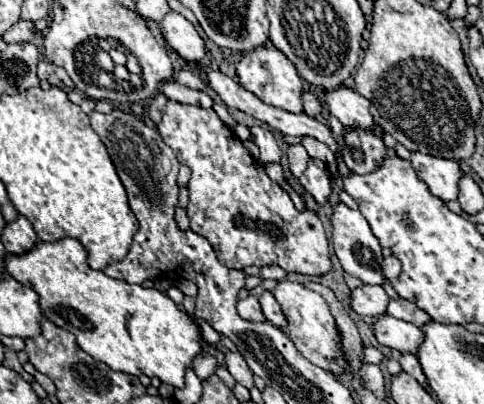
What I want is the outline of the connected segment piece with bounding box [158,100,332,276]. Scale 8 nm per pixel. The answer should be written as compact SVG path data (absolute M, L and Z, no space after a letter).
M168 102L164 108L162 122L158 124L162 140L174 150L180 164L186 164L192 170L188 190L190 202L186 206L190 216L190 230L204 236L214 248L218 260L228 268L246 268L246 266L270 266L278 264L286 272L300 274L326 274L330 270L328 258L328 238L324 234L322 222L312 210L298 212L290 196L268 178L266 170L250 156L242 146L236 134L232 134L214 110L200 110L198 106L184 106L180 102Z

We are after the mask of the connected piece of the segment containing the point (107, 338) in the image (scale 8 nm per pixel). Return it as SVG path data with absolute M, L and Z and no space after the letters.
M74 238L38 242L24 256L6 256L4 264L12 278L40 294L40 306L48 320L70 330L84 352L88 352L94 360L108 364L112 370L134 376L146 374L148 378L156 376L174 388L184 388L184 374L188 368L192 368L192 360L198 354L216 354L216 346L204 342L200 326L192 320L192 316L180 310L180 306L174 304L166 294L158 292L156 288L144 288L140 284L110 278L102 270L92 270L88 266L88 252Z

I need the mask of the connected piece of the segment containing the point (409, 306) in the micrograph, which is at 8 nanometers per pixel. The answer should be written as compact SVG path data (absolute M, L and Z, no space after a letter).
M404 298L390 300L386 312L390 316L394 316L398 320L404 320L404 322L410 322L414 326L424 326L424 324L428 324L432 320L424 310L420 310L416 304L412 304L412 302L404 300Z

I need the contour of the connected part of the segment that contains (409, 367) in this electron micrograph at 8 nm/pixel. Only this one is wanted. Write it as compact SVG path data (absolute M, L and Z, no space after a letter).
M402 354L402 356L400 356L400 364L402 364L402 370L404 370L406 374L414 376L424 388L428 388L426 376L424 376L424 372L422 372L422 368L420 368L420 362L418 362L418 358L416 358L414 354Z

